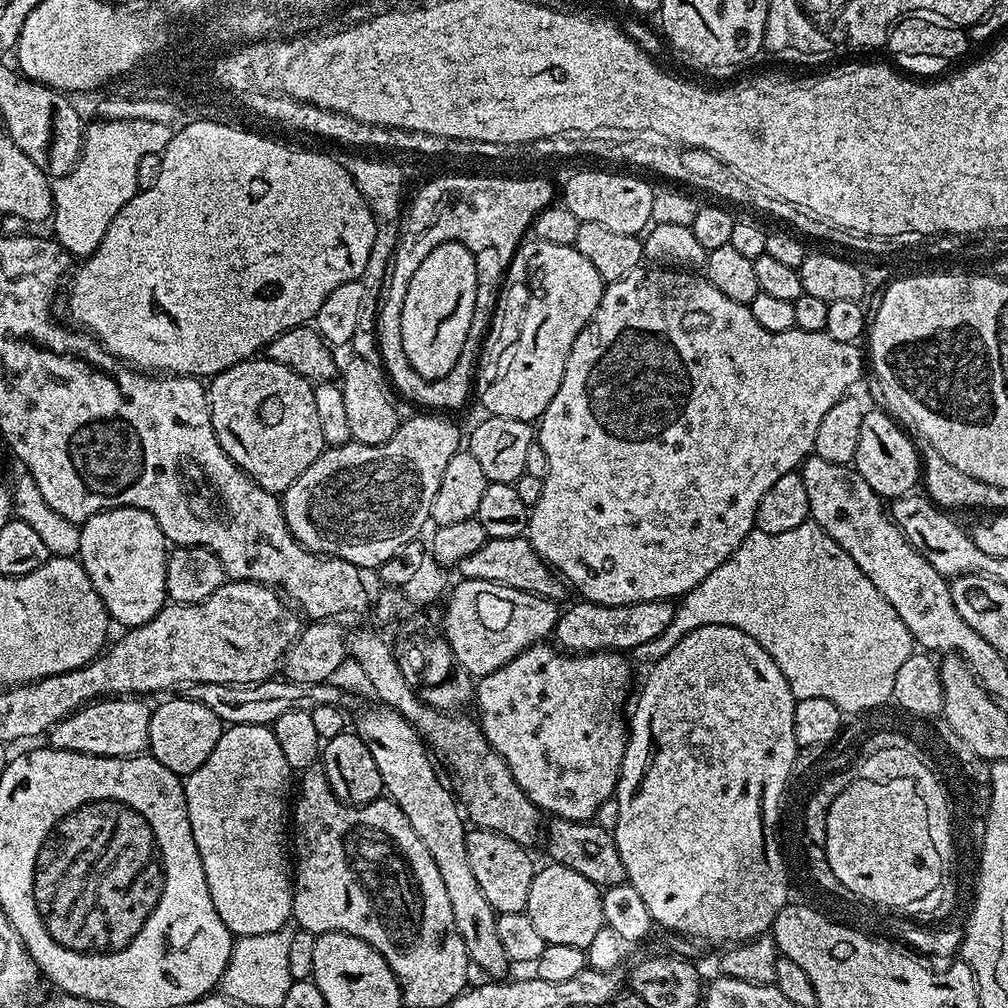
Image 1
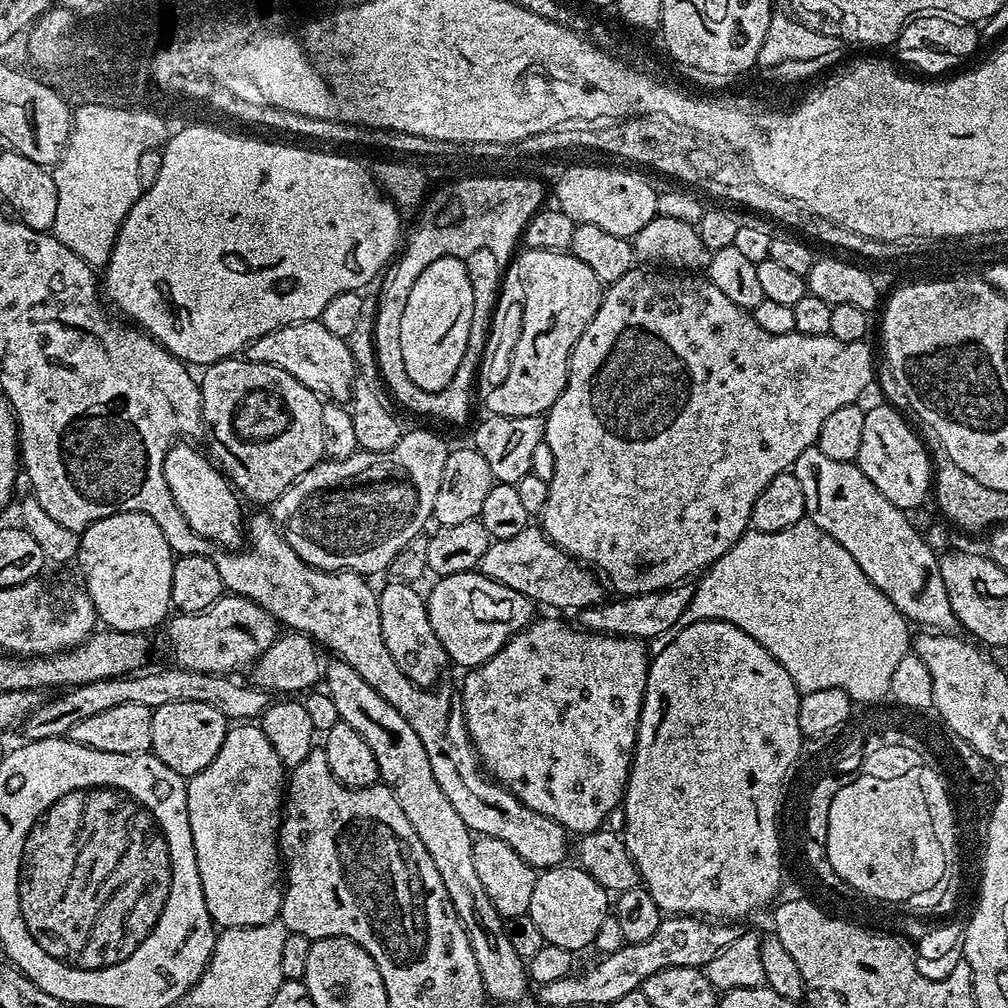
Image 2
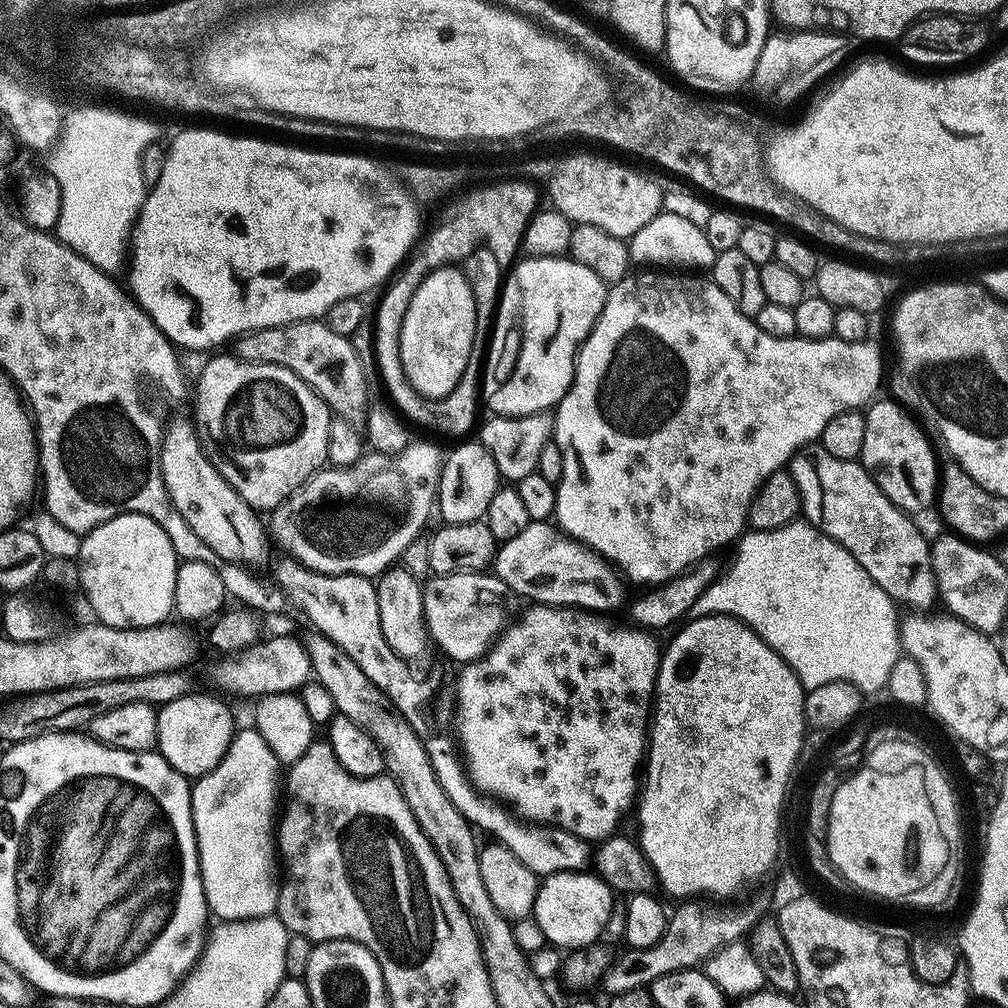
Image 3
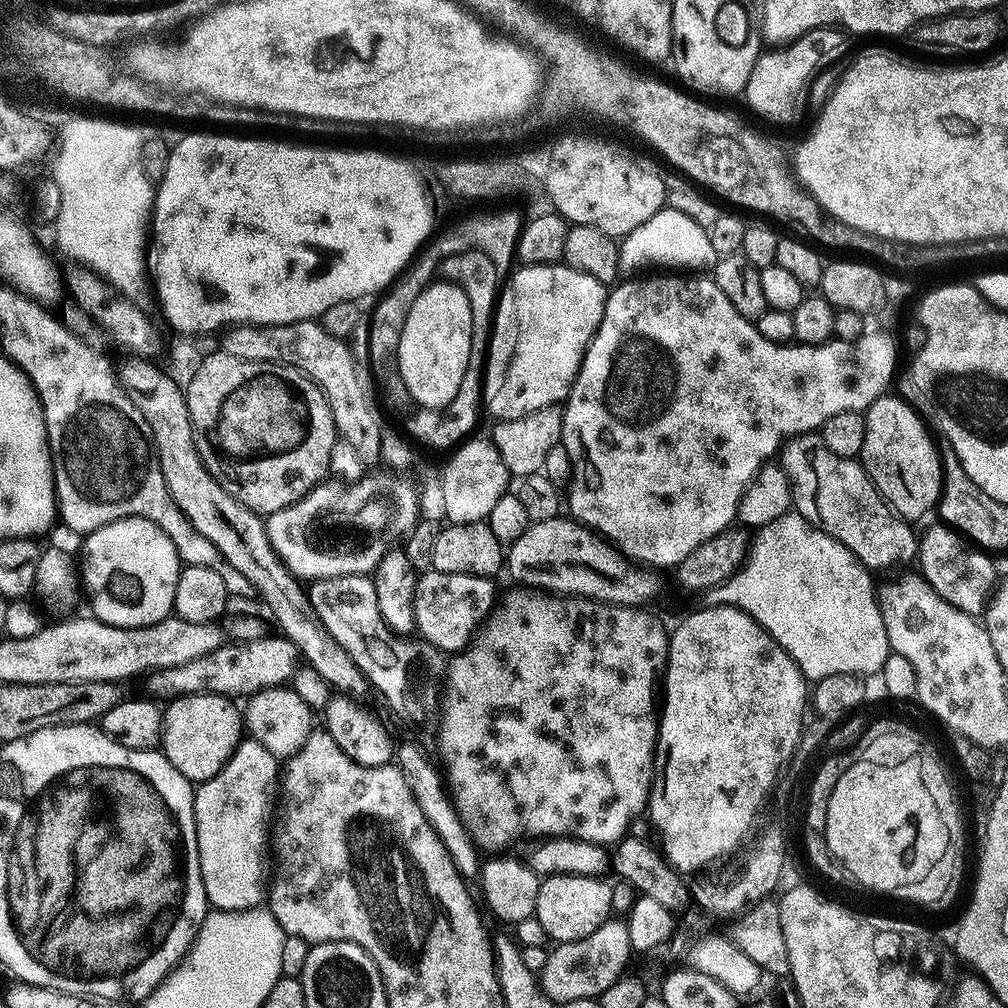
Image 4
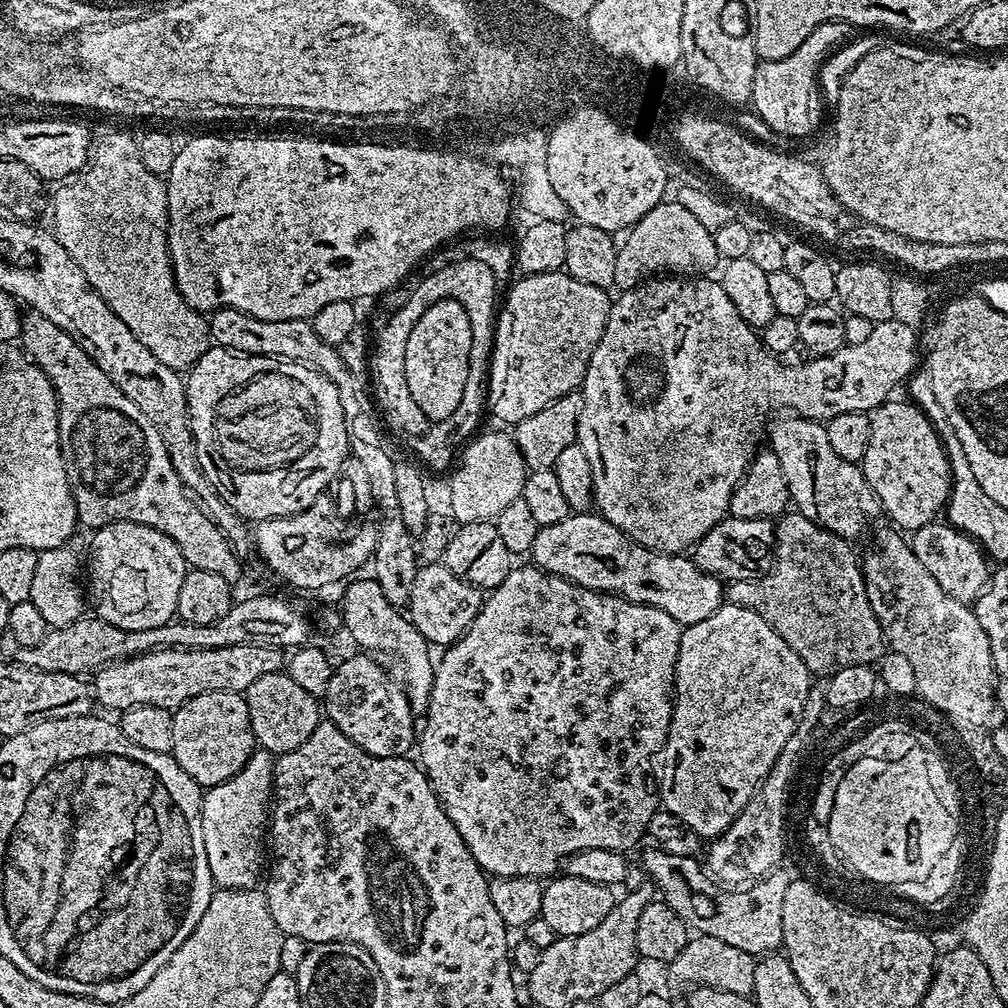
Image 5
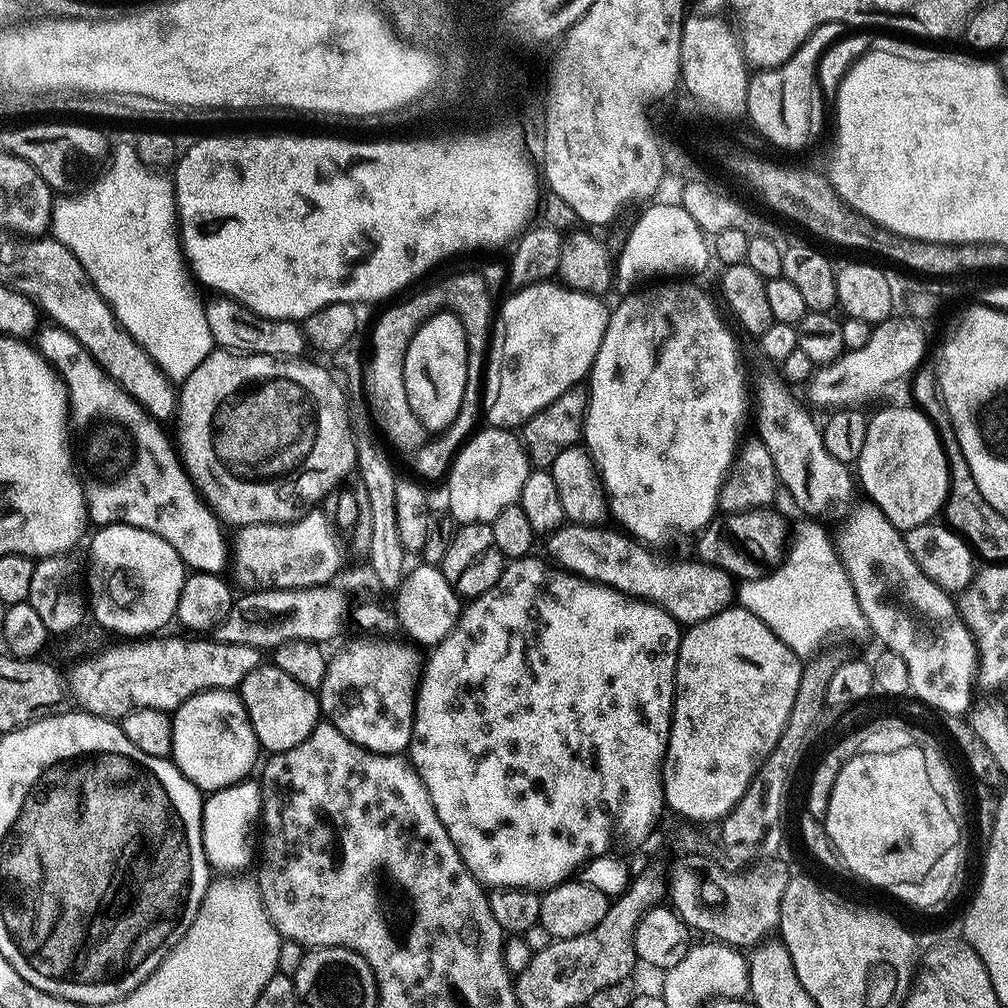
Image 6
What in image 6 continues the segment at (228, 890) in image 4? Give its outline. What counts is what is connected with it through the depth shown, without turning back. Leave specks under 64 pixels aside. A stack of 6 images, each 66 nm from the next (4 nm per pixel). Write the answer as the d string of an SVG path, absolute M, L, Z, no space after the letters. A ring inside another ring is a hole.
M245 778L238 784L231 784L211 793L203 801L204 817L202 818L202 838L204 839L204 853L213 867L220 864L228 870L254 860L254 848L244 843L252 832L252 827L257 827L260 811L260 785L255 779Z

